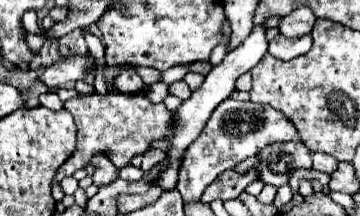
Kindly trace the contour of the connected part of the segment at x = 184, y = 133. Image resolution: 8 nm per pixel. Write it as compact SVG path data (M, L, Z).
M256 24L256 26L252 28L252 32L248 34L248 38L246 38L238 48L234 48L232 52L228 52L226 58L222 60L222 64L212 68L212 72L206 76L204 84L202 84L198 90L194 90L188 100L182 102L182 106L180 106L180 108L176 110L176 114L174 114L174 138L170 140L172 146L170 146L170 150L168 150L170 164L168 164L168 168L156 178L154 184L162 186L162 190L172 190L172 188L176 186L178 168L180 168L178 158L180 158L180 156L184 154L184 150L198 138L198 132L202 132L202 128L206 126L206 120L210 118L210 112L214 112L214 108L216 108L222 100L226 100L226 98L232 94L236 78L238 78L240 74L248 72L250 68L254 68L254 66L262 60L262 56L264 56L266 52L268 52L266 28L264 28L264 24Z

